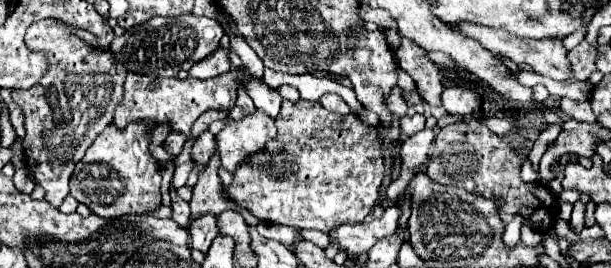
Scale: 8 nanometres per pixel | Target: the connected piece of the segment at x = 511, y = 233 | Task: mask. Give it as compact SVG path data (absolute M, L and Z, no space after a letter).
M515 216L515 218L507 224L505 234L503 234L503 240L505 240L507 246L515 246L515 244L519 242L519 226L521 226L521 222L523 222L523 216Z

